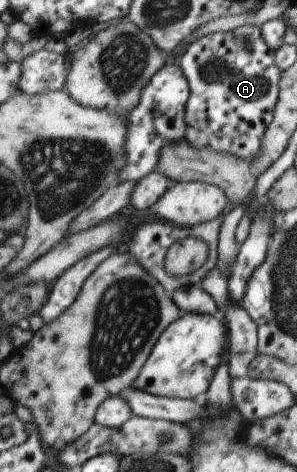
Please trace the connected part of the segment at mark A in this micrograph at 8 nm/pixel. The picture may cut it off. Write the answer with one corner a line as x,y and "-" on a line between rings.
239,26
232,31
219,31
202,36
179,56
179,67
189,81
190,97
186,102
184,140
195,149
211,149
215,153
229,153
248,164
259,155
262,137
272,121
275,103
278,101
278,80
281,72
275,65
275,51
267,47
261,37
261,26

